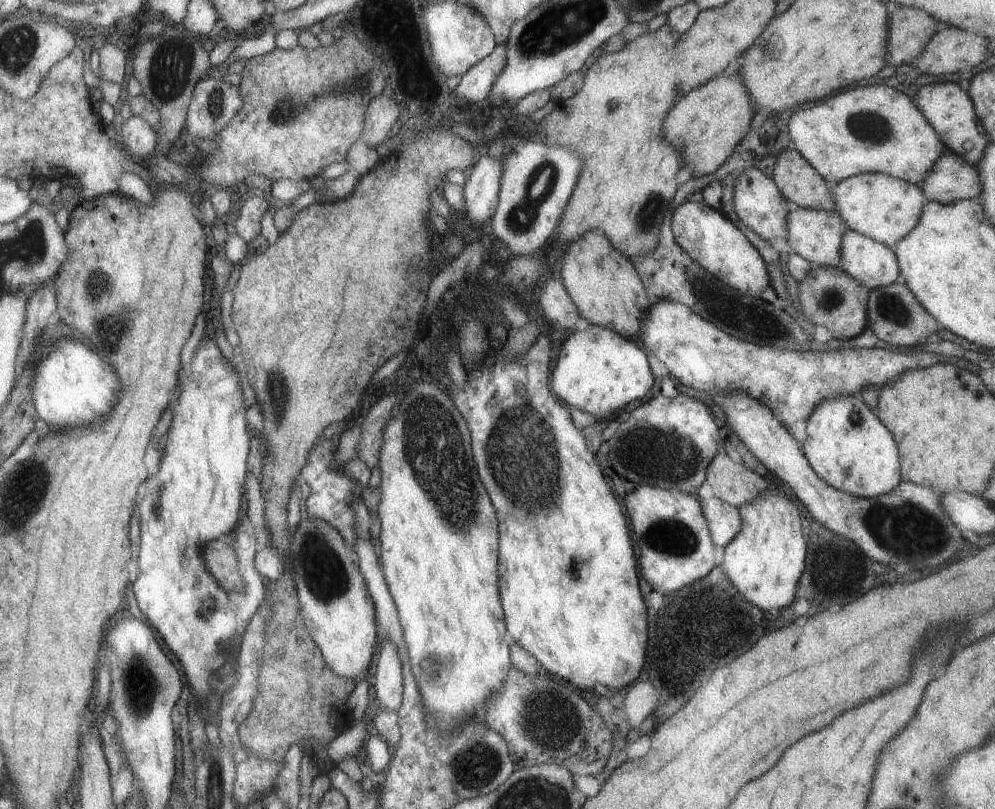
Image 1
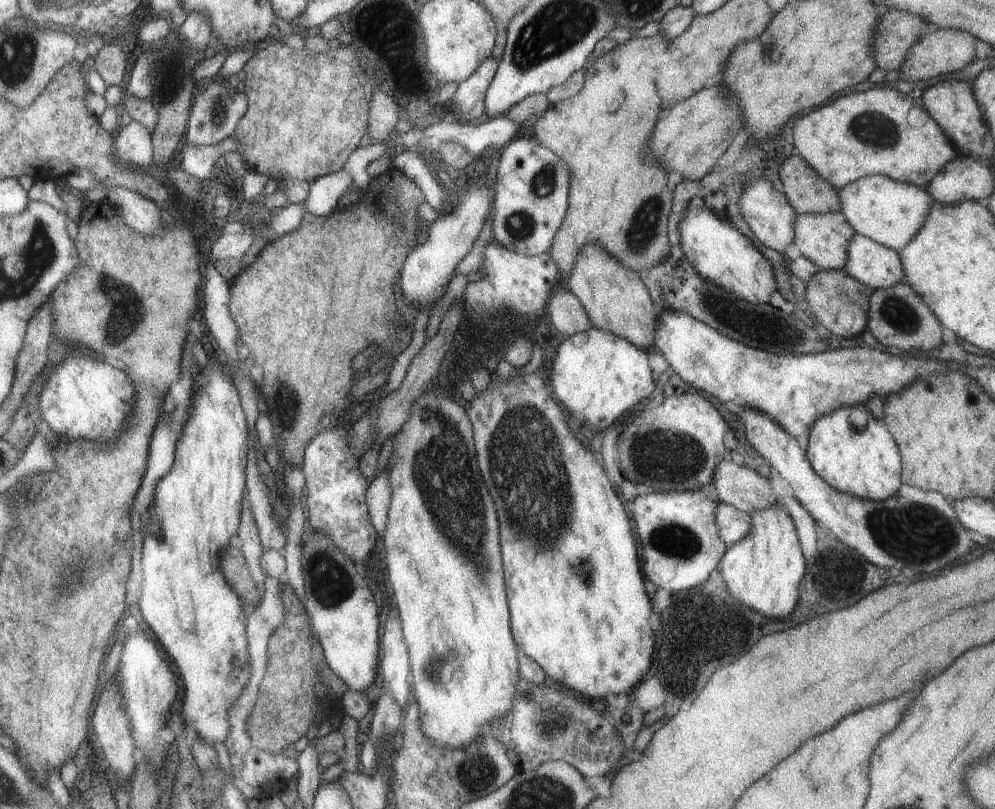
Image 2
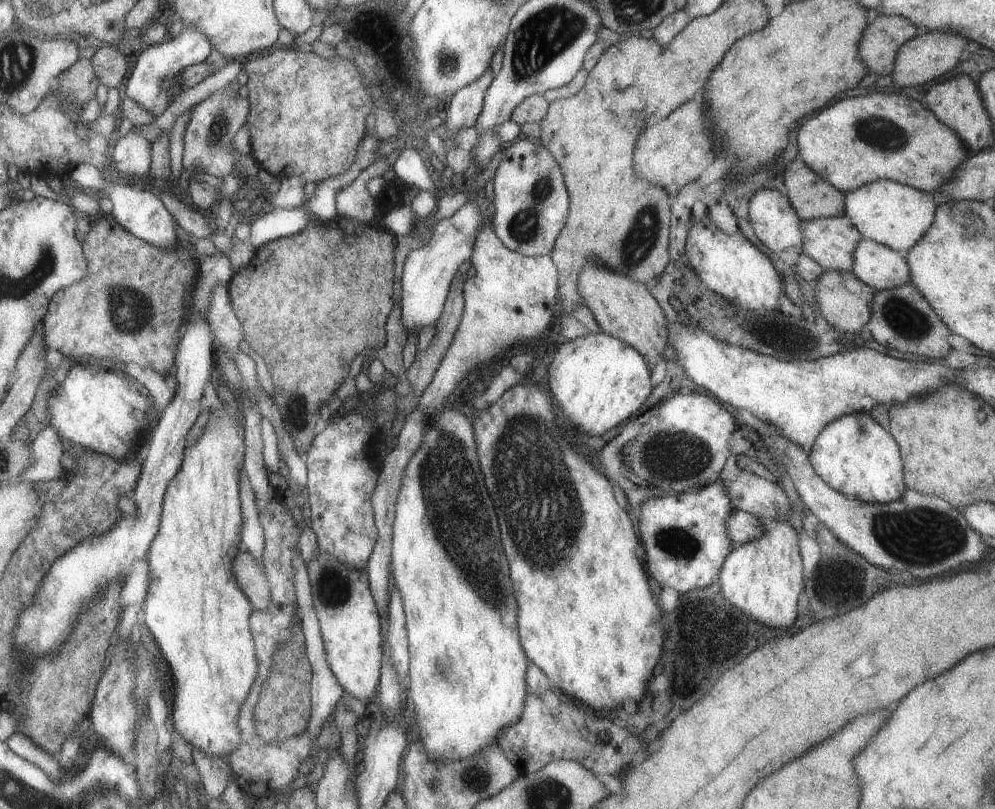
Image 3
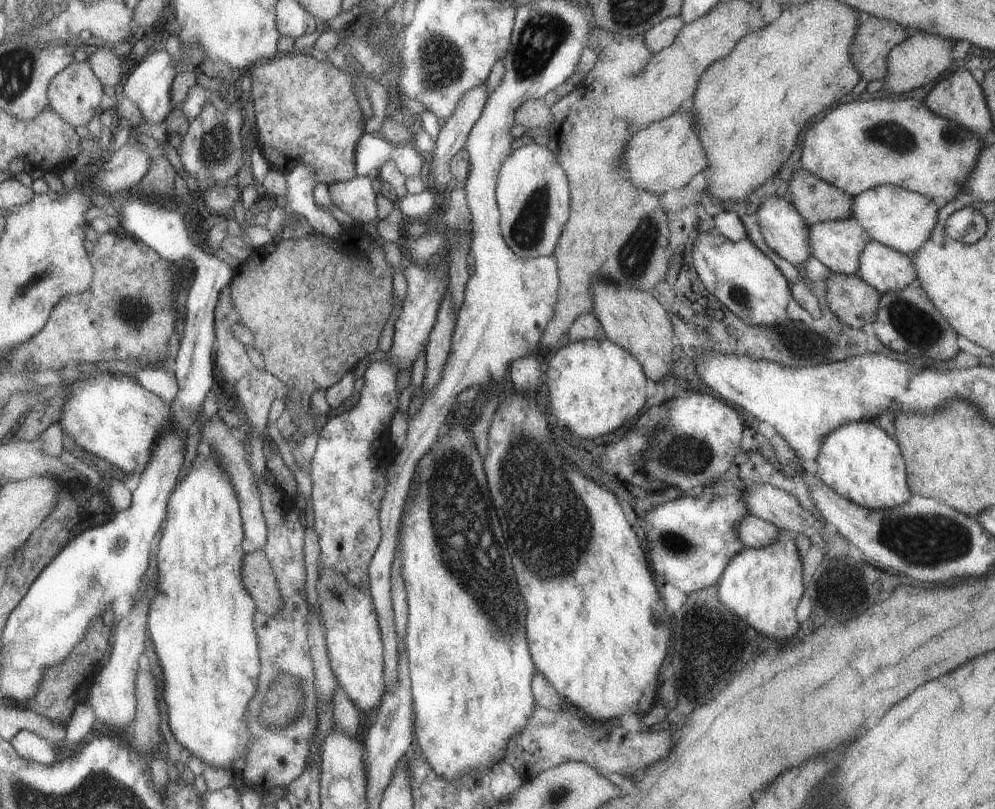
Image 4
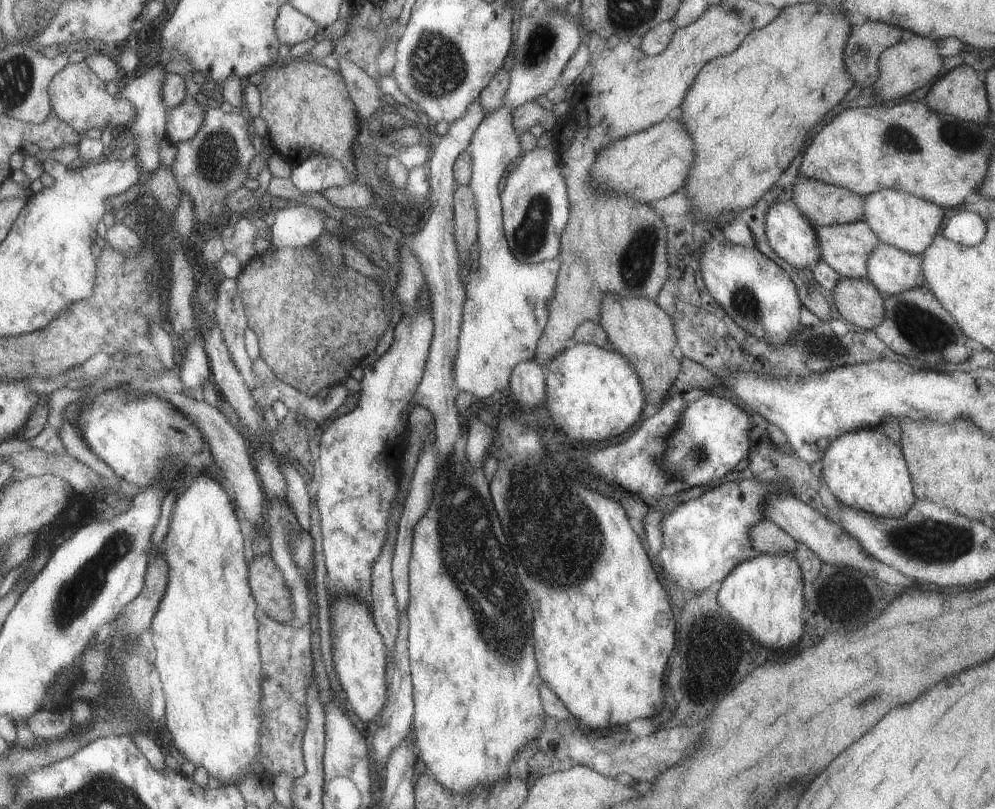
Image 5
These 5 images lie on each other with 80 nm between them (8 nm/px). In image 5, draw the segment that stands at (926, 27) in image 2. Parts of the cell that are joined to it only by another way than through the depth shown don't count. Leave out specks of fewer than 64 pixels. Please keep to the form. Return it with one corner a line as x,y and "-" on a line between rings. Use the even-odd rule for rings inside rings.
869,20
861,26
850,26
843,62
855,85
864,89
876,82
881,52
900,42
902,32
898,27

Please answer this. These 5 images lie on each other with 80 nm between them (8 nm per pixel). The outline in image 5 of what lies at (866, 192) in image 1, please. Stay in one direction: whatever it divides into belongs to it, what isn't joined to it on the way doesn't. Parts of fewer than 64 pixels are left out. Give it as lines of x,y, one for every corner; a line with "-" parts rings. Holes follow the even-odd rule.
883,189
864,196
863,222
878,236
881,243
893,245
903,252
921,255
931,244
941,226
944,210
933,202
917,198
899,190

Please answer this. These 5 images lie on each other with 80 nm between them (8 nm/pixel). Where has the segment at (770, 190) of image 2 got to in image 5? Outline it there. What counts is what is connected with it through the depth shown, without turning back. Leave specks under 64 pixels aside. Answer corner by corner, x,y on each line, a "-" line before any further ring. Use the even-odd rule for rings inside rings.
791,201
773,203
764,216
764,231
769,246
789,266
796,269
811,268
820,259
820,250
817,244
814,226
807,217

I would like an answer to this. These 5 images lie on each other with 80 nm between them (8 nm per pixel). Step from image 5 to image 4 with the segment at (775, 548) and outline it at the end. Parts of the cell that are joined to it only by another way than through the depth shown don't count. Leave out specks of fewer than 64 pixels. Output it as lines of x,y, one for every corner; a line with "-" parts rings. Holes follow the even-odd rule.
755,515
744,516
737,525
737,536
746,547
768,547
778,539
778,528

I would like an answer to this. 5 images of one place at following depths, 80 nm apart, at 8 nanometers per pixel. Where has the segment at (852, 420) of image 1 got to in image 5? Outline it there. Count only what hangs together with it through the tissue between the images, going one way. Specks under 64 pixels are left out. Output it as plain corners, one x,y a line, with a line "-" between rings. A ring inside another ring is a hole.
879,427
836,437
824,453
818,478
825,482
837,503
879,518
903,516
916,500
900,446
888,440

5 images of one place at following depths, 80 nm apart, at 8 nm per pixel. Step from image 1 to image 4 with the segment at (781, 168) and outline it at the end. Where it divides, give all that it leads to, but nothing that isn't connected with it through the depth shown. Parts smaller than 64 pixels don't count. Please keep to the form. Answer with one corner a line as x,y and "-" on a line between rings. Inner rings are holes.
801,167
792,172
790,176
787,198
793,203
795,210
809,227
815,223
852,218
852,196
809,174

